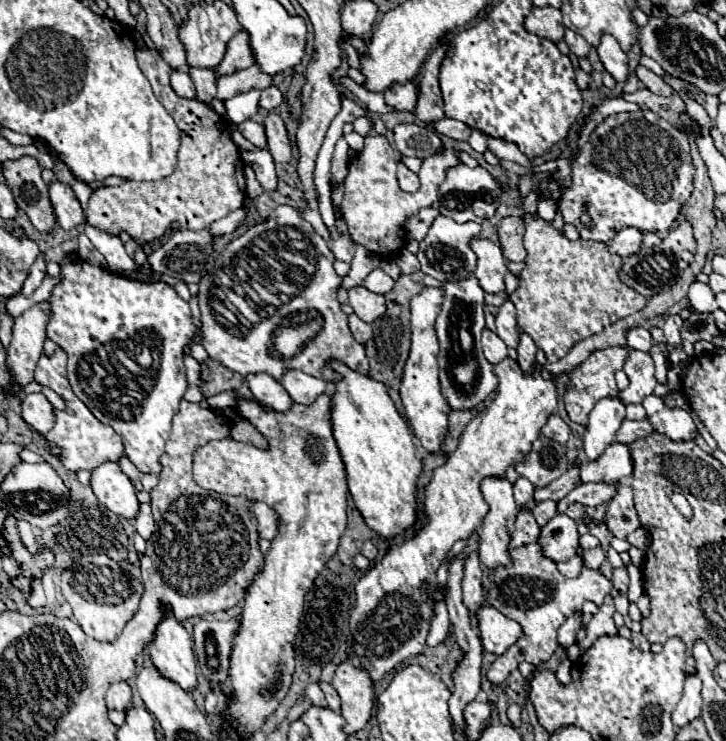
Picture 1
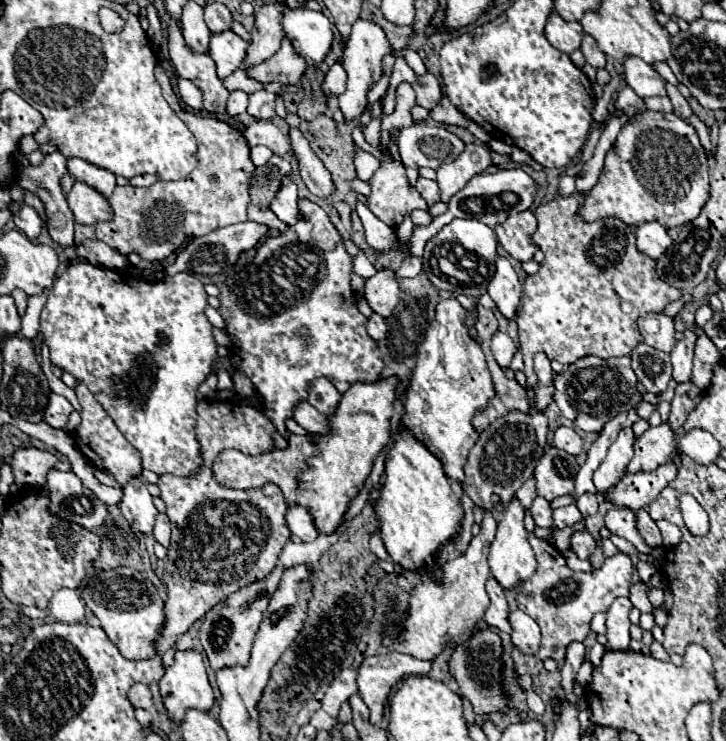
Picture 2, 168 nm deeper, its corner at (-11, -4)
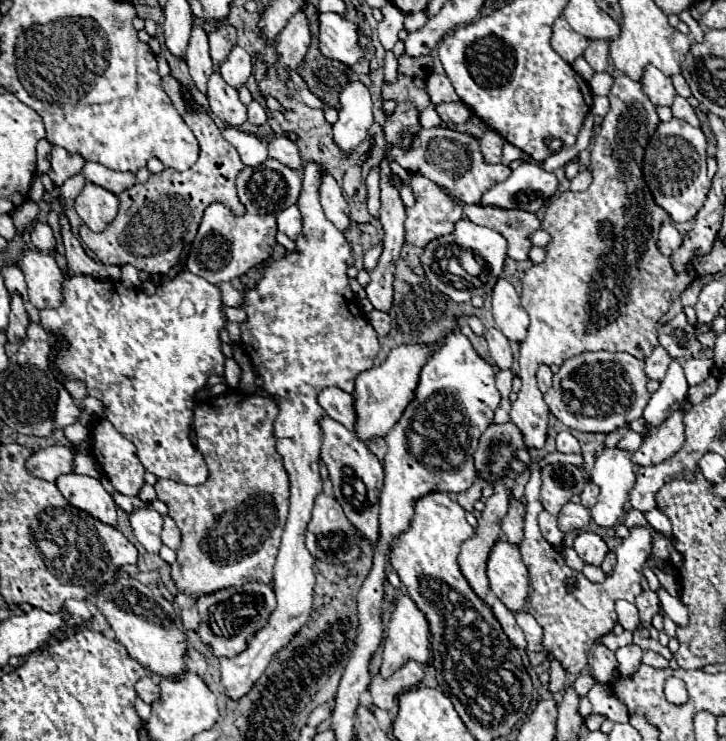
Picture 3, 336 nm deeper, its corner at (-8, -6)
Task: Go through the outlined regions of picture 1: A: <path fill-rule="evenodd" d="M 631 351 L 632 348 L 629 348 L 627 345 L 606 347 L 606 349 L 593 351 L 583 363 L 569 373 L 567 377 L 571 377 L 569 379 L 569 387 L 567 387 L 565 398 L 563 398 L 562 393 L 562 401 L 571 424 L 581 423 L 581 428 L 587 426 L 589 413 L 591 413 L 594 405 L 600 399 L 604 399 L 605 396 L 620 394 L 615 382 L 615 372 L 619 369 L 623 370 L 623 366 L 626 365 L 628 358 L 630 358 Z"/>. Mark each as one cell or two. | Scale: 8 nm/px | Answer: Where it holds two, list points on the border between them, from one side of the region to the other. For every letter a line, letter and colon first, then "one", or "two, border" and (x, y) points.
A: one

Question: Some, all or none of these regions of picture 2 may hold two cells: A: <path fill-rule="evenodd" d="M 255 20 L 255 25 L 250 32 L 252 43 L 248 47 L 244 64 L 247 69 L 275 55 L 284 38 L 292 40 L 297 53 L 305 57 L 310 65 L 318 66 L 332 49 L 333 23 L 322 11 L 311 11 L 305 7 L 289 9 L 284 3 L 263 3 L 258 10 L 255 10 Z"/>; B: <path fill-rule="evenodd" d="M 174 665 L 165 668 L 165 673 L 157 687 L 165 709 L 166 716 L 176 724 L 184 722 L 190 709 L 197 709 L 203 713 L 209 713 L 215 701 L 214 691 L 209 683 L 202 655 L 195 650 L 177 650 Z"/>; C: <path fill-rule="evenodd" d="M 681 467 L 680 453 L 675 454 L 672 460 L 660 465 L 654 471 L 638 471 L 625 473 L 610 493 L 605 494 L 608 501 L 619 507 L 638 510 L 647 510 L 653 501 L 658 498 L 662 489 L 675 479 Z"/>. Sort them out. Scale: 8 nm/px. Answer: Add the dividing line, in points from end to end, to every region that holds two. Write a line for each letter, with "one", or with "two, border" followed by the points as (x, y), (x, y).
A: two, border (287, 8), (282, 15), (283, 35), (285, 37)
B: one
C: one

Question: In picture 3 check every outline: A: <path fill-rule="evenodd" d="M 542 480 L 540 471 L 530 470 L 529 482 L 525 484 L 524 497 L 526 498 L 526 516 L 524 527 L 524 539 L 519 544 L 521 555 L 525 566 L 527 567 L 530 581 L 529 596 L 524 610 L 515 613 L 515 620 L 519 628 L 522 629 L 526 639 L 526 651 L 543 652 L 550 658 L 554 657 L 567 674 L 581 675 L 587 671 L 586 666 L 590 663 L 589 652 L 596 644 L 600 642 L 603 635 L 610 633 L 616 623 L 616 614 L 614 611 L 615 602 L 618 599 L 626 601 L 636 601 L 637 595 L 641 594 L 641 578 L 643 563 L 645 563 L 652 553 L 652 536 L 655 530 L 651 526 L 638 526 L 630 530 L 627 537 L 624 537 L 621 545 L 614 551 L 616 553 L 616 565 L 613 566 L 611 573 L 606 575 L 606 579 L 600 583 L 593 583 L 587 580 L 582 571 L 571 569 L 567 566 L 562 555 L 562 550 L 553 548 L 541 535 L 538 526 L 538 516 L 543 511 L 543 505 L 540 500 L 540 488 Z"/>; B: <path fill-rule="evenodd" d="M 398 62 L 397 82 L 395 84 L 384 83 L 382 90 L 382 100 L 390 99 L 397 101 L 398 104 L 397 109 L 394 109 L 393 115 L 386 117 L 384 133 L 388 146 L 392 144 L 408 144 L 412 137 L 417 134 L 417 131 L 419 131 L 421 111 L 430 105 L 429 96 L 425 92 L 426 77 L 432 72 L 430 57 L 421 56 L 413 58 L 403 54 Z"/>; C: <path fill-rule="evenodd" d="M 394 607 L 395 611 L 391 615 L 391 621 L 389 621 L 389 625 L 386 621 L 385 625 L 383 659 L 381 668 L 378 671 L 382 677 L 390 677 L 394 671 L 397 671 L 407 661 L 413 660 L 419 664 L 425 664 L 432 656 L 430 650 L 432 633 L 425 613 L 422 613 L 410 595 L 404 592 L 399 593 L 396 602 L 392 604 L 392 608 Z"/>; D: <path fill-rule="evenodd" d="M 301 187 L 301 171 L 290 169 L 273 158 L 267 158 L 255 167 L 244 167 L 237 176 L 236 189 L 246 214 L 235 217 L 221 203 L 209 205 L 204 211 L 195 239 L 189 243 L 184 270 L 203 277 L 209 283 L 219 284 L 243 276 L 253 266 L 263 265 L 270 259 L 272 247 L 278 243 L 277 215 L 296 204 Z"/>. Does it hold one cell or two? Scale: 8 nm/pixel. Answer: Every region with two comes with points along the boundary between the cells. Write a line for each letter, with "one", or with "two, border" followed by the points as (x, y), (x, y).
A: two, border (524, 609), (542, 628), (541, 643), (543, 650)
B: one
C: one
D: one

